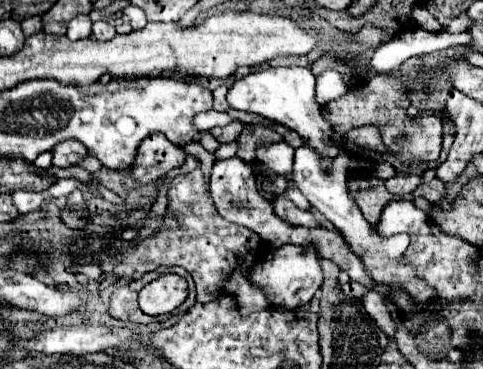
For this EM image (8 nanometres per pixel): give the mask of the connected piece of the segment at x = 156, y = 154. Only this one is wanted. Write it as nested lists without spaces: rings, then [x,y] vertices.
[[[150,133],[138,147],[134,163],[128,167],[130,177],[136,183],[150,183],[166,175],[172,167],[182,165],[186,153],[170,143],[162,133]]]

